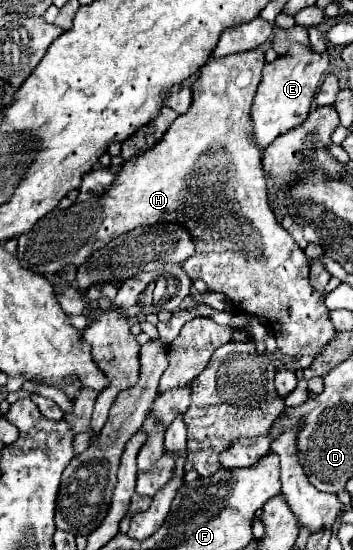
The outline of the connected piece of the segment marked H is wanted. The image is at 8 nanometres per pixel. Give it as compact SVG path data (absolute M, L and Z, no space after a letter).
M254 49L254 51L244 51L244 53L234 53L234 55L226 55L222 59L210 59L202 69L200 69L200 77L192 83L192 105L188 109L188 113L180 115L172 125L170 129L166 131L164 139L152 149L152 153L142 153L138 157L132 157L130 161L124 163L122 171L116 175L116 181L114 185L110 187L110 191L100 197L100 199L94 199L94 201L86 201L86 203L74 203L72 207L60 211L60 209L54 209L52 213L44 215L28 233L20 235L18 237L18 259L24 267L28 267L30 271L34 273L42 273L42 275L52 275L52 273L58 273L60 269L64 269L68 263L72 265L82 265L82 261L86 257L92 255L92 251L104 247L108 241L112 241L114 237L122 235L122 233L128 233L132 231L134 227L138 225L152 225L156 221L178 221L182 225L186 225L194 237L194 243L196 243L196 255L190 257L188 261L182 263L182 269L186 271L186 275L190 277L190 281L196 281L196 279L202 279L210 291L214 293L224 293L228 295L228 299L232 301L234 309L240 311L240 313L246 313L246 315L256 315L256 317L262 317L270 323L272 331L274 331L274 337L276 337L276 345L282 353L288 353L288 355L312 355L316 357L322 347L334 337L334 327L330 323L330 317L328 317L328 309L324 305L324 297L318 295L310 283L308 283L308 261L306 261L306 255L304 251L292 241L292 237L286 233L286 229L276 221L270 205L268 205L268 197L266 197L266 179L264 179L264 173L262 173L262 165L260 165L260 151L256 149L256 145L250 141L248 133L252 131L252 123L250 123L250 105L252 105L252 99L254 99L254 93L258 89L258 83L260 83L260 75L262 75L262 67L264 67L264 51L262 49Z

